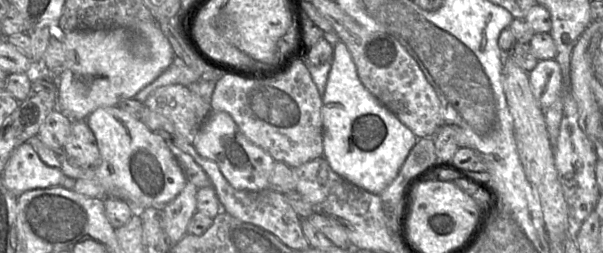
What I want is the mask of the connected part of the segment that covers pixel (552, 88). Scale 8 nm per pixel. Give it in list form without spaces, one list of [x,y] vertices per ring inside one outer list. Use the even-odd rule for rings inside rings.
[[[555,59],[539,60],[529,72],[529,81],[535,99],[543,109],[549,108],[563,94],[563,75]]]

